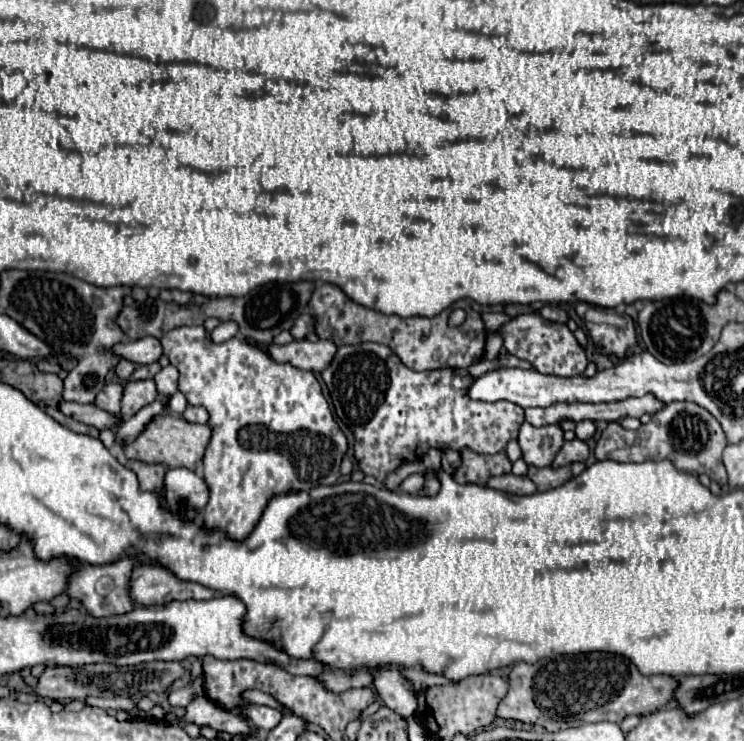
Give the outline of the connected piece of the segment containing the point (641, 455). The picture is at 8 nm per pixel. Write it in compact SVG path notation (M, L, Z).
M668 403L666 409L652 415L648 425L640 425L636 431L626 431L620 423L608 423L598 445L596 459L598 461L616 461L616 463L642 463L642 461L658 461L668 459L672 465L686 473L706 473L720 487L726 485L726 469L722 465L722 451L728 445L726 435L718 421L700 405L694 403Z

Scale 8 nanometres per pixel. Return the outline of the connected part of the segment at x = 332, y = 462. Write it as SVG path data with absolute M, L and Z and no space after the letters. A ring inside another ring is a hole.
M176 327L162 337L164 355L180 371L180 391L190 405L204 407L210 413L212 429L202 465L204 479L210 487L210 501L204 507L204 525L224 529L230 537L246 537L258 523L270 497L292 489L314 489L334 485L340 479L340 463L348 451L348 439L338 427L322 385L312 371L300 371L290 363L276 363L268 351L234 337L226 343L212 343L204 327Z

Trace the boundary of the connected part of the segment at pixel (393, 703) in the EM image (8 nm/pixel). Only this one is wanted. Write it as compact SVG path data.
M382 667L374 679L374 687L384 705L396 711L400 717L410 717L416 711L416 693L410 683L400 675L398 667Z

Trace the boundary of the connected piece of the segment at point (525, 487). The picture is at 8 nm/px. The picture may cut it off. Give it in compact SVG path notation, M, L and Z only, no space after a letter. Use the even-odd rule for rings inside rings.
M512 473L490 477L488 487L498 489L498 491L506 491L506 493L514 493L514 495L532 495L536 491L536 485L528 477L518 477Z

